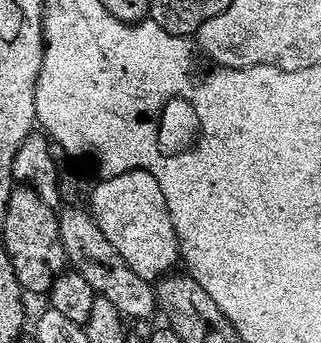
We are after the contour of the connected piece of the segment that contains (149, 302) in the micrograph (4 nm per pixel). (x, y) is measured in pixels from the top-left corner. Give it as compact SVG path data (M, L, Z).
M68 204L58 214L62 248L67 265L78 271L84 280L89 281L99 297L110 300L123 317L131 320L131 318L148 318L152 313L155 315L158 307L153 283L147 278L138 276L130 268L130 264L126 264L126 260L118 256L114 244L110 244L110 240L102 236L102 228L98 228L91 213L87 209L79 210L80 208L79 205Z

